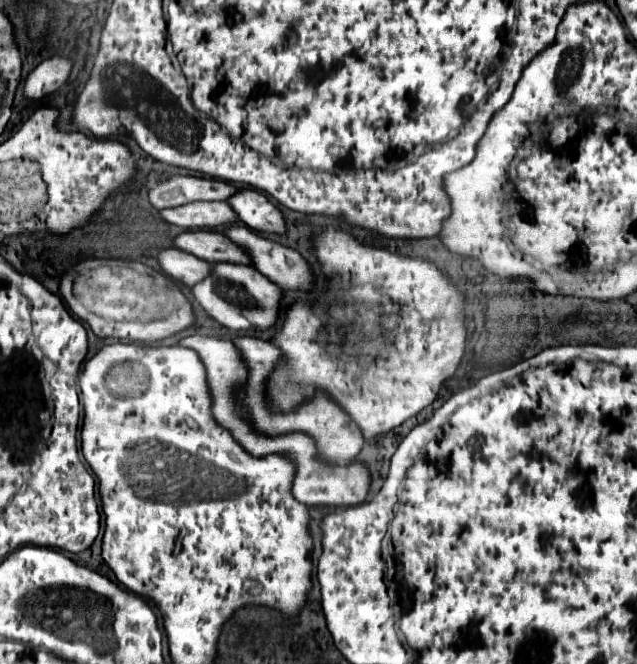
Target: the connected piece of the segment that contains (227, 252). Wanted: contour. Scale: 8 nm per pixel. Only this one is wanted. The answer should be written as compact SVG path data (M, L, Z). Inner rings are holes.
M186 231L176 237L174 245L204 261L212 263L244 263L252 265L252 259L244 247L230 241L220 231Z

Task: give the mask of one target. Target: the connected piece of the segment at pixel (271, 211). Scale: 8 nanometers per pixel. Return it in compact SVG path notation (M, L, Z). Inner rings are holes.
M242 189L230 201L232 209L240 215L240 221L260 233L286 233L286 221L276 205L272 205L266 195L250 189Z

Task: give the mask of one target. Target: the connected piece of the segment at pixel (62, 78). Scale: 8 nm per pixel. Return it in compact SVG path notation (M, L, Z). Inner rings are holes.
M50 57L44 59L26 79L24 95L28 99L40 99L52 91L56 91L60 85L66 83L72 69L72 61L68 57Z

